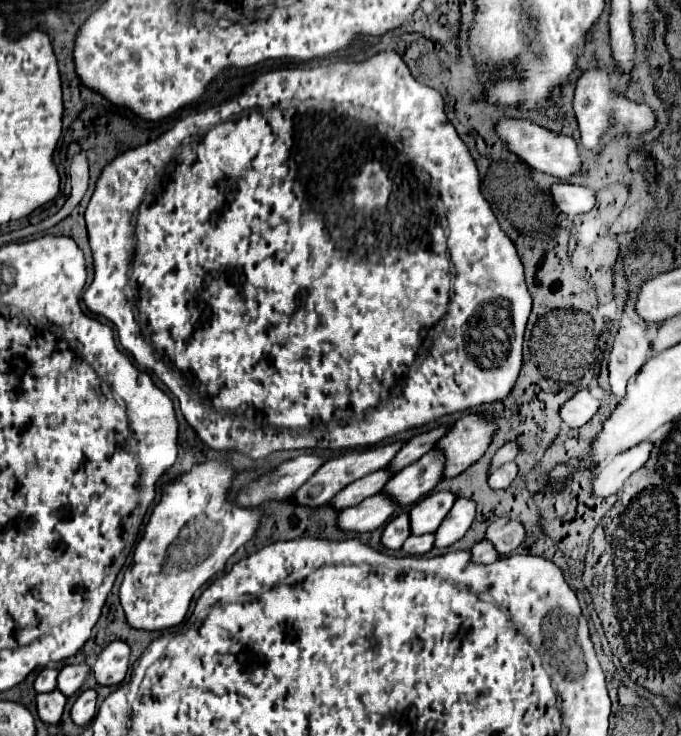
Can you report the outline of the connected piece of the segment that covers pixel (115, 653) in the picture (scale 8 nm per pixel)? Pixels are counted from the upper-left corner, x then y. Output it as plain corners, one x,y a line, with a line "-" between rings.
125,641
109,643
93,667
99,685
117,685
125,679
129,669
129,645

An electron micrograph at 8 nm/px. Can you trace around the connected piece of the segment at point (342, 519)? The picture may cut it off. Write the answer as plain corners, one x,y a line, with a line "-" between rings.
383,493
367,497
355,507
347,507
339,515
339,527
343,531
375,531
385,525
397,511
397,503

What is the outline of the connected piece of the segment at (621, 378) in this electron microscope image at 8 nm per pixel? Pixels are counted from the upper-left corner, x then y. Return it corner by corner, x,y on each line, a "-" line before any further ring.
635,323
621,325
609,357
609,385
613,395
619,399
625,397
629,379
643,367
649,357
651,341
645,337
643,329

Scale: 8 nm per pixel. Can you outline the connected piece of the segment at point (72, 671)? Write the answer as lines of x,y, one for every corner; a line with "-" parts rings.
67,665
61,669
57,679
57,689
61,689
65,695
73,695
87,679
89,665

